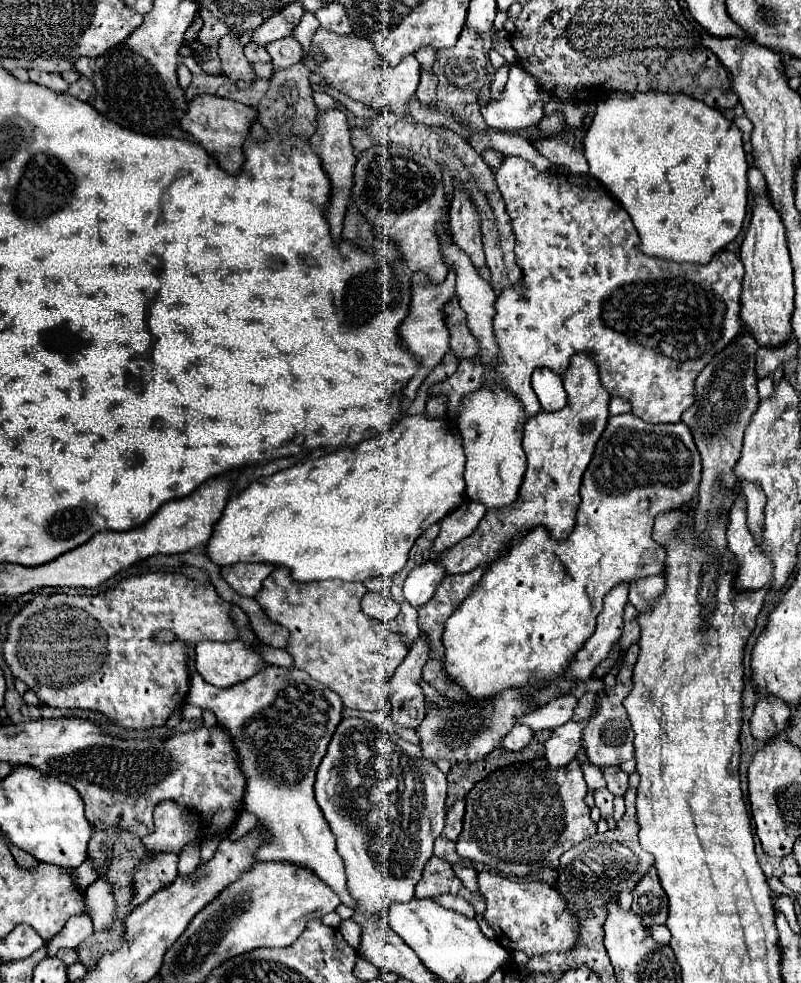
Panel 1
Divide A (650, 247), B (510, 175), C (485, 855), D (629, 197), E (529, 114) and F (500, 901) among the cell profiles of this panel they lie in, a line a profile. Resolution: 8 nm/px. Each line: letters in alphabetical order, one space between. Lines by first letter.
A D
B
C
E
F

